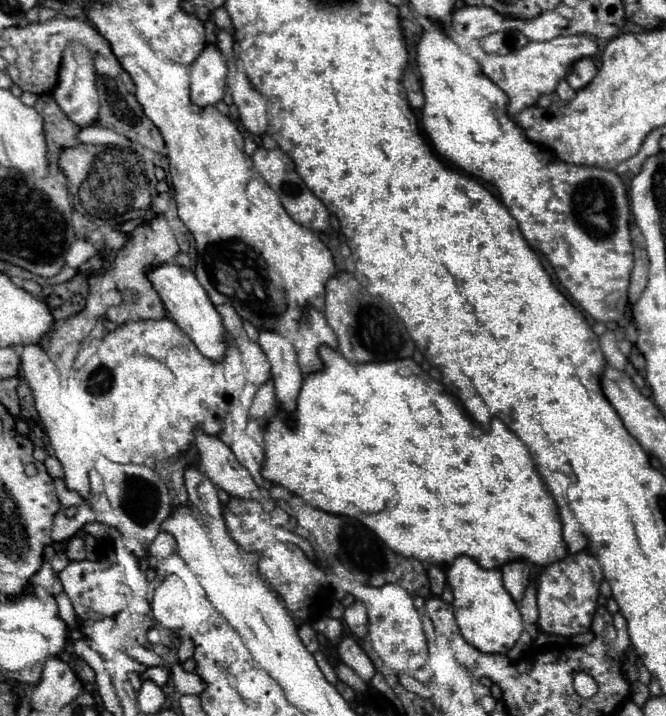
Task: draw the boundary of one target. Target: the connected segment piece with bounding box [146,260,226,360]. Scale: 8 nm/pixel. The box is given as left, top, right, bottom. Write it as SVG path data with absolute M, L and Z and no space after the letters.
M174 260L158 264L156 268L150 268L146 272L150 284L154 286L154 290L158 292L166 312L172 316L172 320L192 338L192 342L198 346L198 350L210 358L210 360L222 360L226 344L222 342L222 338L226 336L226 330L222 326L222 318L216 312L214 304L210 302L206 290L200 286L200 282L196 280L194 272L188 268L178 266Z

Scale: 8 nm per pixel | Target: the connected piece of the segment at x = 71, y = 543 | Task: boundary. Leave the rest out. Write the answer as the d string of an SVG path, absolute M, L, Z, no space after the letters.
M74 536L72 540L68 540L68 544L66 544L66 556L68 556L68 560L84 560L86 558L86 550L84 550L82 538Z

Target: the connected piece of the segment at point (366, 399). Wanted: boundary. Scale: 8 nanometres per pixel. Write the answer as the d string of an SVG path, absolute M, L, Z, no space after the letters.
M326 344L318 348L318 356L322 360L322 368L304 376L302 388L300 388L300 394L296 400L294 424L292 424L292 414L282 412L282 410L278 410L274 416L266 418L266 424L264 424L266 458L262 464L262 476L268 482L284 486L286 490L300 496L306 504L310 504L318 510L360 520L396 554L402 554L406 558L416 558L416 560L428 562L428 564L450 566L456 556L466 554L466 556L474 558L482 568L500 568L502 564L506 564L510 560L520 560L520 558L528 560L530 564L536 564L536 566L546 566L546 564L552 564L566 556L566 544L562 540L562 524L558 518L556 502L550 496L540 474L534 470L534 460L532 460L528 448L522 444L522 440L512 430L508 430L508 426L500 418L494 418L490 422L488 430L480 428L460 408L456 398L440 382L434 382L420 366L416 368L416 362L412 358L392 360L392 362L350 364L338 350L334 350Z

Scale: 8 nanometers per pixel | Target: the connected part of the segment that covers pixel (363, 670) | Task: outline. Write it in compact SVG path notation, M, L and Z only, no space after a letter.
M342 636L334 650L336 650L338 658L340 658L346 666L350 666L360 678L366 678L366 682L368 682L368 678L374 676L374 672L376 672L376 670L374 670L374 664L372 664L370 658L362 652L362 648L354 642L354 638Z

